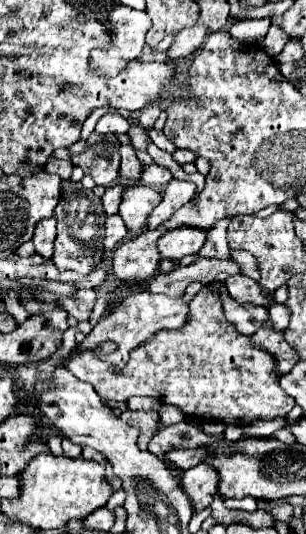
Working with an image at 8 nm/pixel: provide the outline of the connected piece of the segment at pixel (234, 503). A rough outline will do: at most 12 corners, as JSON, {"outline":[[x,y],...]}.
{"outline":[[250,496],[226,498],[226,508],[232,510],[258,510],[256,500]]}

